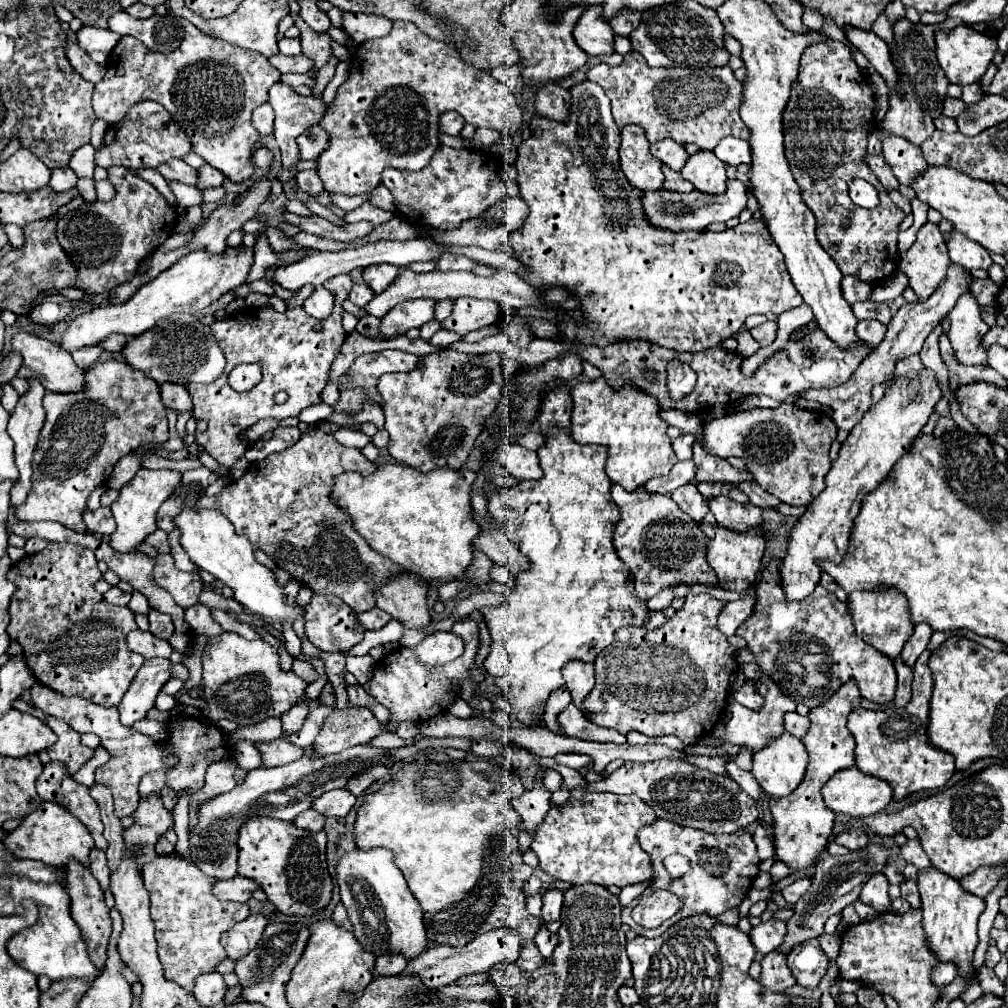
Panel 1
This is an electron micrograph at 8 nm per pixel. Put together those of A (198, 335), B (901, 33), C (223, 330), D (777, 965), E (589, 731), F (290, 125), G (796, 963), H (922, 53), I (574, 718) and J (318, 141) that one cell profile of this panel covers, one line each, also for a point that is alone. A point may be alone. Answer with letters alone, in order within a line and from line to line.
A
B H
C
D
E I
F
G
J

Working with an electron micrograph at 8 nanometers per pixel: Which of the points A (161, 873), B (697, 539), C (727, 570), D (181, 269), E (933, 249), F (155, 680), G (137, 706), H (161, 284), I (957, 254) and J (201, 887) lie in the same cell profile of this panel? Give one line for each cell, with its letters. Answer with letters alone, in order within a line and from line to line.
A J
B
C
D H
E
F G
I

